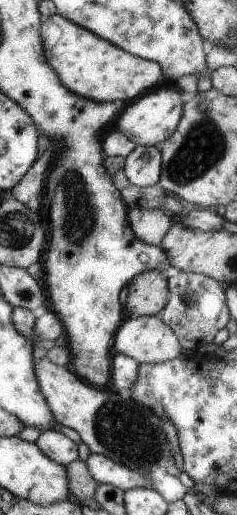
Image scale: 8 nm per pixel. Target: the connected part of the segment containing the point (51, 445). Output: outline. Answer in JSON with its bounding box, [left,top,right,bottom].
[35,429,78,466]

